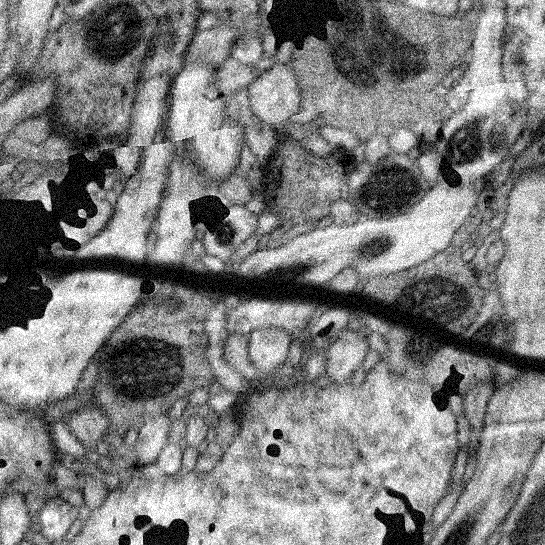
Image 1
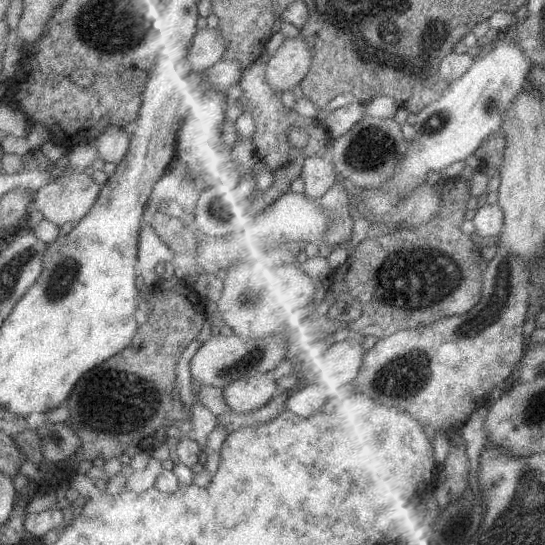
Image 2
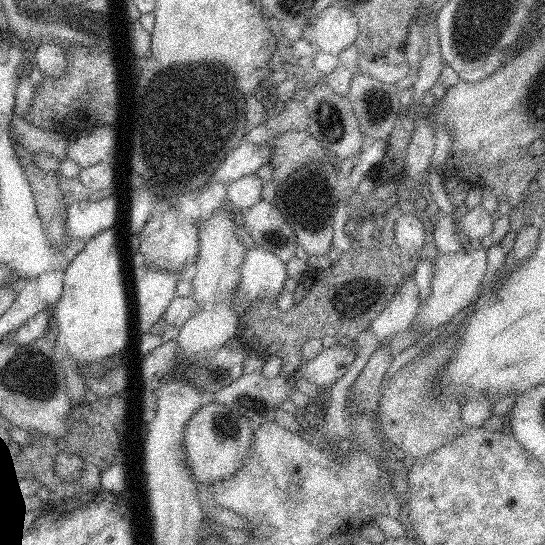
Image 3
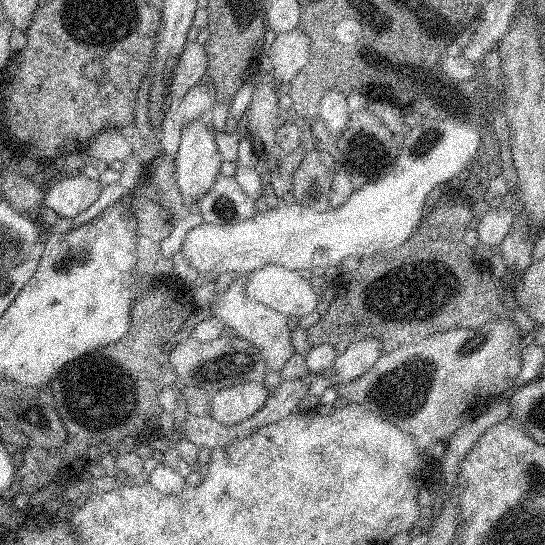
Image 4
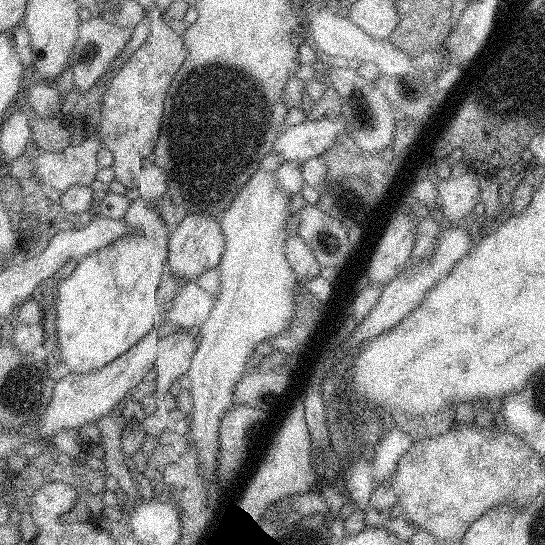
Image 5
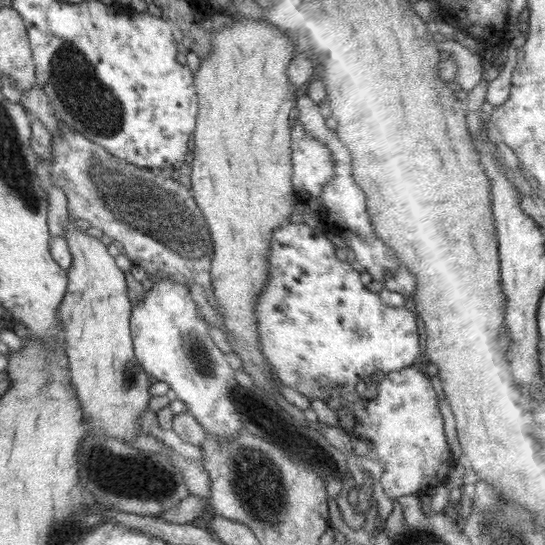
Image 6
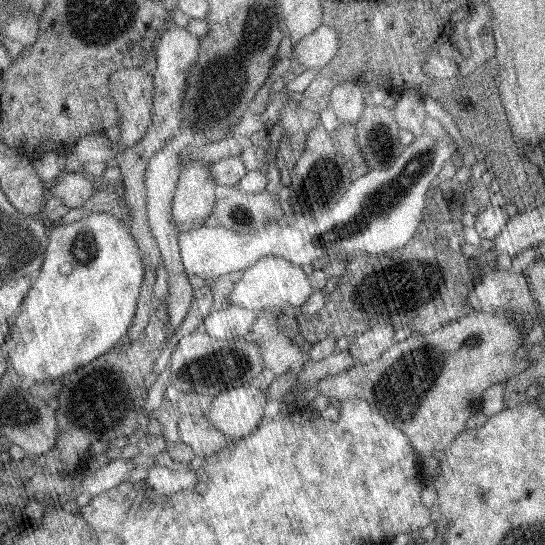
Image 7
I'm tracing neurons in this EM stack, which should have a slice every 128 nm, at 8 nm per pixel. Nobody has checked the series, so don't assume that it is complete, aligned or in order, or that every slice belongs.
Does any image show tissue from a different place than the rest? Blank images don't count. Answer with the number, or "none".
6

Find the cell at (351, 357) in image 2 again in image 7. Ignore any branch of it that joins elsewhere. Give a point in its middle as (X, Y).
(370, 346)

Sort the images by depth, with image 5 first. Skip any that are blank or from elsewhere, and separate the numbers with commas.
5, 3, 7, 4, 2, 1

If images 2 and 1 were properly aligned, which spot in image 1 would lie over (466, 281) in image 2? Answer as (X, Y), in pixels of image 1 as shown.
(466, 304)

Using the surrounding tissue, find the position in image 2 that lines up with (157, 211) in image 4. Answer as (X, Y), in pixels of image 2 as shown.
(155, 218)

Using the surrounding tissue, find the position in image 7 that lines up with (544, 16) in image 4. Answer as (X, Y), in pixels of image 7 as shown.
(540, 15)

